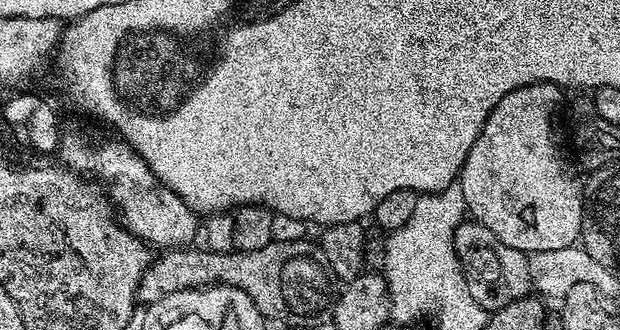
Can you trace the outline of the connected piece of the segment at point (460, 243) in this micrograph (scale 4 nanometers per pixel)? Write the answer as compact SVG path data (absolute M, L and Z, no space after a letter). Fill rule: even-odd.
M465 219L463 224L456 227L454 250L462 266L470 298L474 298L474 302L478 302L478 306L485 308L488 313L497 312L502 306L510 306L510 302L518 302L518 298L533 291L528 256L514 250L514 246L506 246L506 242L494 238L486 226L475 220Z

